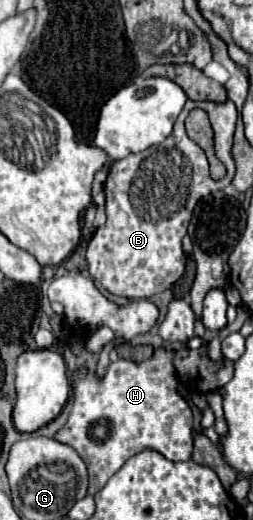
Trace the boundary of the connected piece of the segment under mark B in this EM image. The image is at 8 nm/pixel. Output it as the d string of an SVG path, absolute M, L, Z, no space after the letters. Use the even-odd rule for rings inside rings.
M188 99L168 139L142 153L116 159L112 163L104 183L108 219L102 227L96 229L86 251L88 271L92 279L100 281L108 291L116 295L144 299L170 289L182 277L186 265L182 251L182 237L186 235L186 201L190 201L190 197L204 197L230 185L234 175L230 145L236 115L236 107L230 99L224 103ZM194 107L204 109L210 117L216 157L226 167L226 175L218 181L210 177L206 153L186 135L184 129L184 119Z

